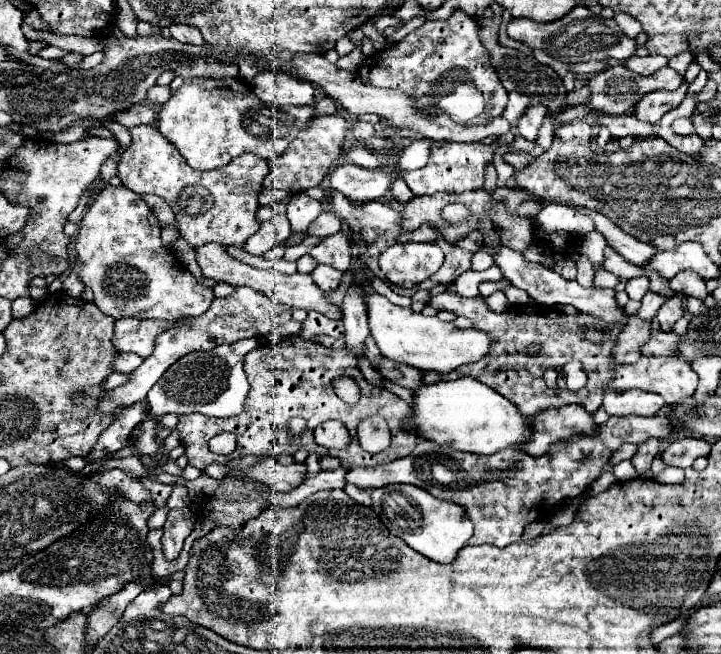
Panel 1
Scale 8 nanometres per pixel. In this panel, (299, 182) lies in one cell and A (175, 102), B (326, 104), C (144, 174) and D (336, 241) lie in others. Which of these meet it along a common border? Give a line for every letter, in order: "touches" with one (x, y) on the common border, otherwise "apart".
A: touches (292, 140)
B: touches (327, 115)
C: touches (268, 169)
D: apart

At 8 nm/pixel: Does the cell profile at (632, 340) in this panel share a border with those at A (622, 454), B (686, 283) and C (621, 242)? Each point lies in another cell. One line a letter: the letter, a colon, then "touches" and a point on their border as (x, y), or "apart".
A: apart
B: apart
C: apart

